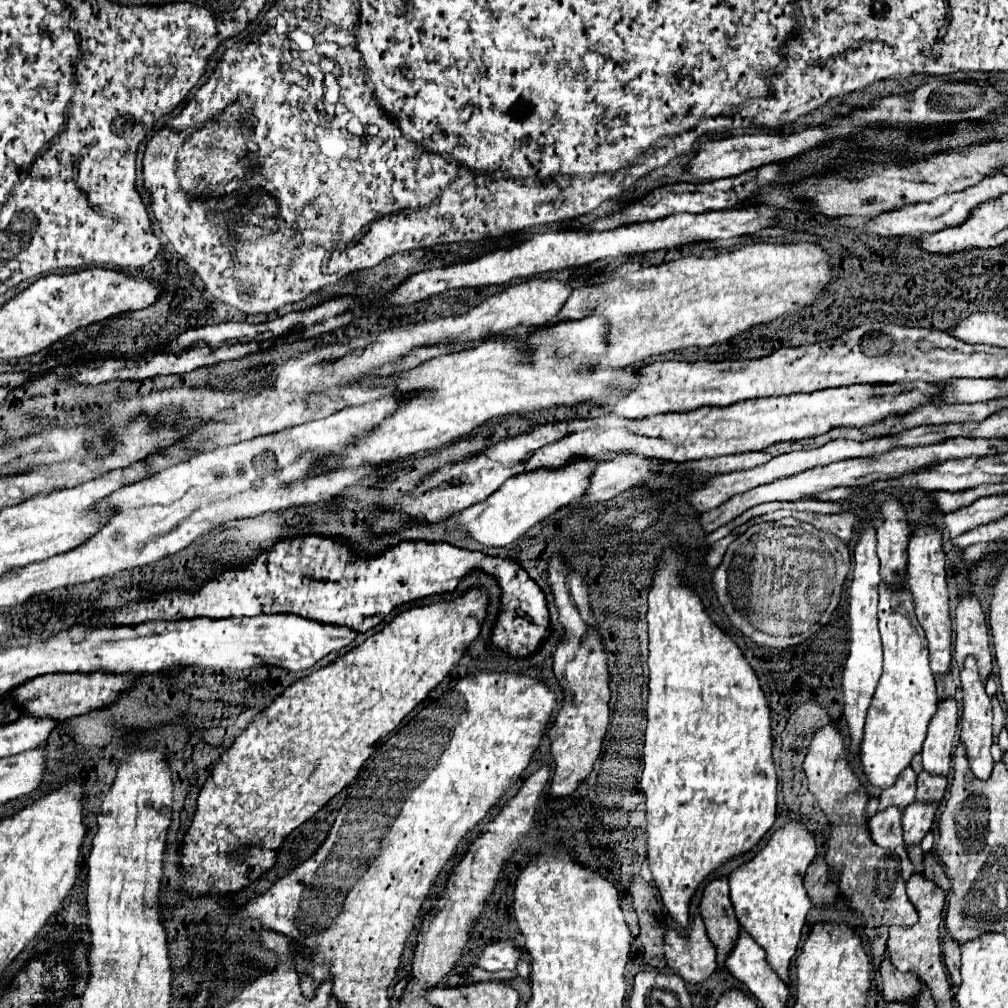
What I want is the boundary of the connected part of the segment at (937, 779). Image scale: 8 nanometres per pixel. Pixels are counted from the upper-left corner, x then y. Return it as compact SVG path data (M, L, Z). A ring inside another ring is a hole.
M922 772L918 776L918 790L916 790L916 800L922 804L930 802L942 802L946 794L946 778L944 776L930 776Z

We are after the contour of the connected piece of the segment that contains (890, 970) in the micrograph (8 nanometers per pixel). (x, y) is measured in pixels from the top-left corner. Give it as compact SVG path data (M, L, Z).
M884 958L882 968L880 968L880 980L882 980L882 992L886 1002L908 1002L914 1004L916 996L922 992L922 986L918 978L908 974L898 972L890 960Z

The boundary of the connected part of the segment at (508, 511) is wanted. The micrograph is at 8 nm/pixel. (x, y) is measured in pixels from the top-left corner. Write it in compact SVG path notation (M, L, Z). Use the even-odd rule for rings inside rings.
M576 460L576 464L568 464L566 468L558 472L524 472L522 476L512 476L498 488L494 494L490 494L482 504L474 504L474 508L466 508L466 512L460 512L456 518L456 524L460 524L470 538L484 546L508 546L516 542L520 536L524 536L526 530L554 514L558 508L568 506L578 492L582 492L582 476L590 472L598 464L596 460Z

